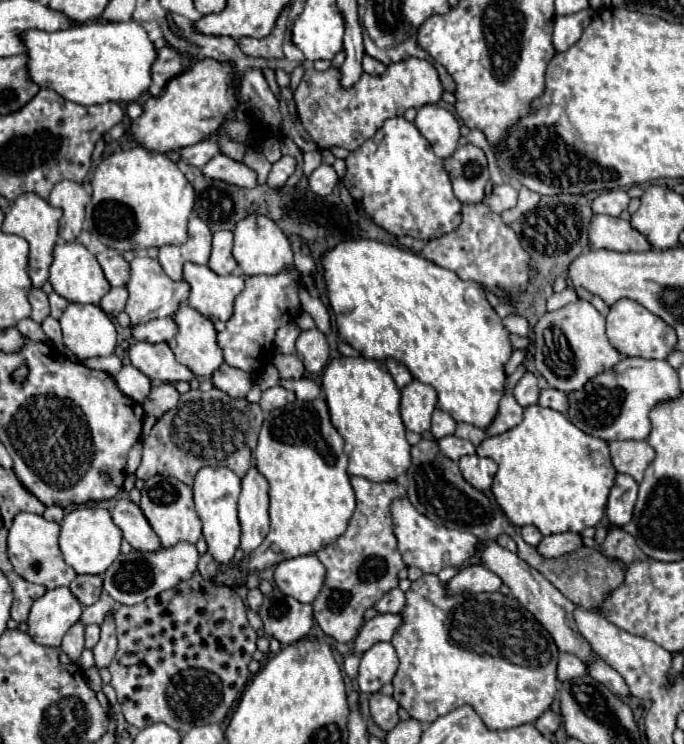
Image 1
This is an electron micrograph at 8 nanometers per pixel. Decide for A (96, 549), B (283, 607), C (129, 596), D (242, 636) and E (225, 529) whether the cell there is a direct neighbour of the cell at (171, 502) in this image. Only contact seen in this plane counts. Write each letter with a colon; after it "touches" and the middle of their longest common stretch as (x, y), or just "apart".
A: apart
B: apart
C: touches (177, 543)
D: apart
E: touches (196, 511)

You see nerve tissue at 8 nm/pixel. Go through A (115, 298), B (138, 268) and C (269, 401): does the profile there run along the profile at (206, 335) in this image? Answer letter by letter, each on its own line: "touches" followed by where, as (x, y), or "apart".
A: apart
B: touches (178, 307)
C: apart

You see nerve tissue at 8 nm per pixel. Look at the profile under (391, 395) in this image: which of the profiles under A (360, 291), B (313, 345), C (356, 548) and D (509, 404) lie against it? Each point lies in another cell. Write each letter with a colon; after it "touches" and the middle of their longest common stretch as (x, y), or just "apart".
A: touches (371, 358)
B: touches (324, 368)
C: touches (374, 481)
D: apart

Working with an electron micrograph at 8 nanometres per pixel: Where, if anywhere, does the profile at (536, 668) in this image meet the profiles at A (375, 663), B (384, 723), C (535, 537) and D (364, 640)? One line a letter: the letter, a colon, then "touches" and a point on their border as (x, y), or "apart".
A: touches (397, 658)
B: touches (396, 701)
C: apart
D: touches (399, 627)

